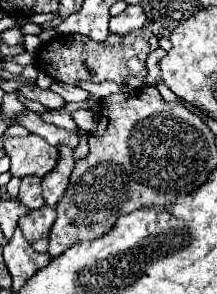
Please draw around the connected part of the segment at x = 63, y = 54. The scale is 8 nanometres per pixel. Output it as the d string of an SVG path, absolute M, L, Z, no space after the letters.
M145 28L133 30L131 34L127 34L123 38L109 34L109 38L105 42L93 42L93 40L89 40L89 36L81 36L81 34L71 34L71 36L63 34L41 46L39 70L43 70L51 78L65 82L65 84L77 84L79 80L87 80L87 82L113 80L117 84L123 84L129 74L133 74L133 76L147 74L145 60L147 60L147 54L155 48L159 48L159 42Z

